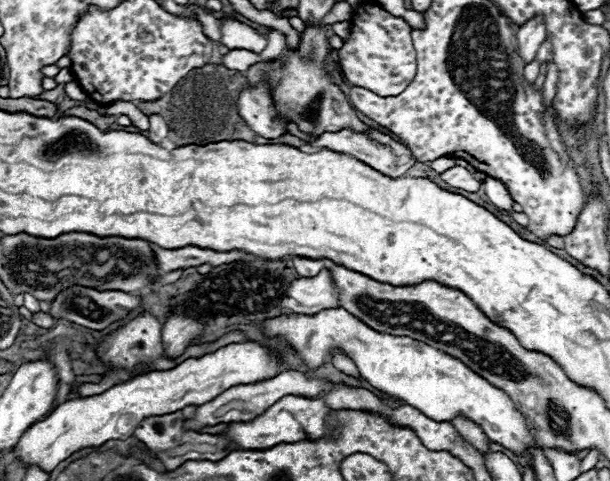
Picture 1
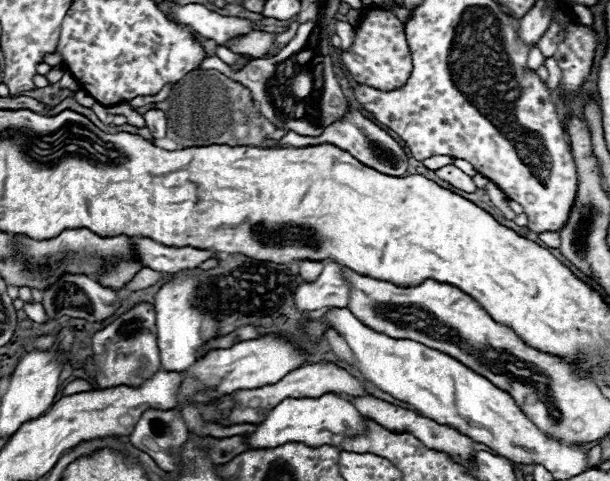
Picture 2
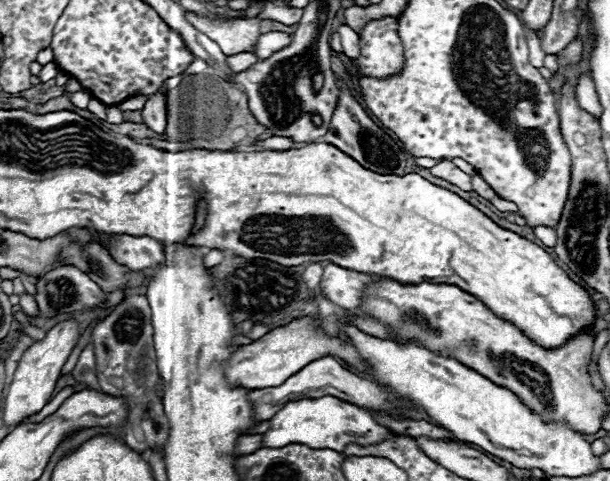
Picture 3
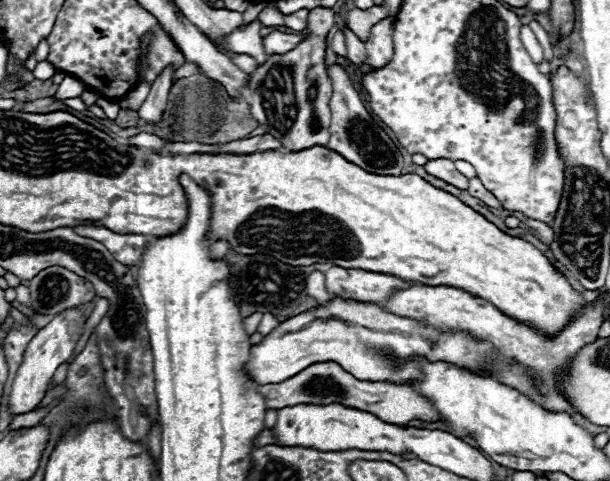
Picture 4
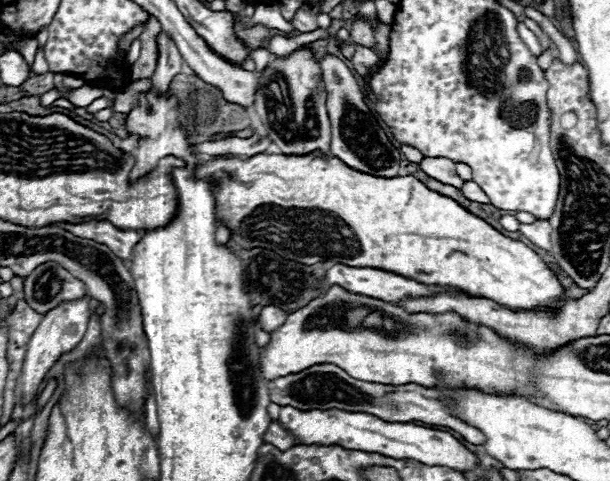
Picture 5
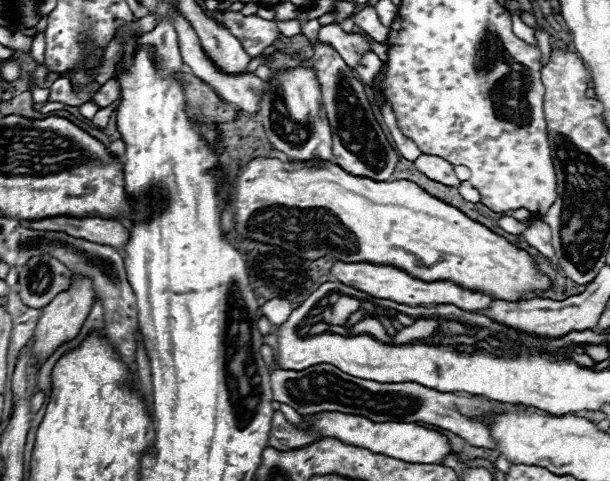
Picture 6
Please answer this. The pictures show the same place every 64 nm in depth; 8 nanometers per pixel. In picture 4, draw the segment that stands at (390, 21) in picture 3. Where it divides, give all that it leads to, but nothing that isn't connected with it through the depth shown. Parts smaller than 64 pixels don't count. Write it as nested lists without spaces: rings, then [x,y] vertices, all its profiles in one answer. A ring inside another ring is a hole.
[[[384,18],[370,28],[370,36],[364,42],[366,46],[366,66],[380,70],[392,62],[394,56],[394,18]]]

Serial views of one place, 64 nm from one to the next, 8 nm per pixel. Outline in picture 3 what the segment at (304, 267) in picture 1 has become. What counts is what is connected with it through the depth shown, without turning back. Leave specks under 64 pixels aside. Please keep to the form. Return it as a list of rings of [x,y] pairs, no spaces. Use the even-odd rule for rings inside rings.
[[[310,262],[306,264],[306,270],[304,270],[304,282],[310,290],[316,290],[318,284],[320,284],[320,276],[322,276],[322,266],[318,262]]]

